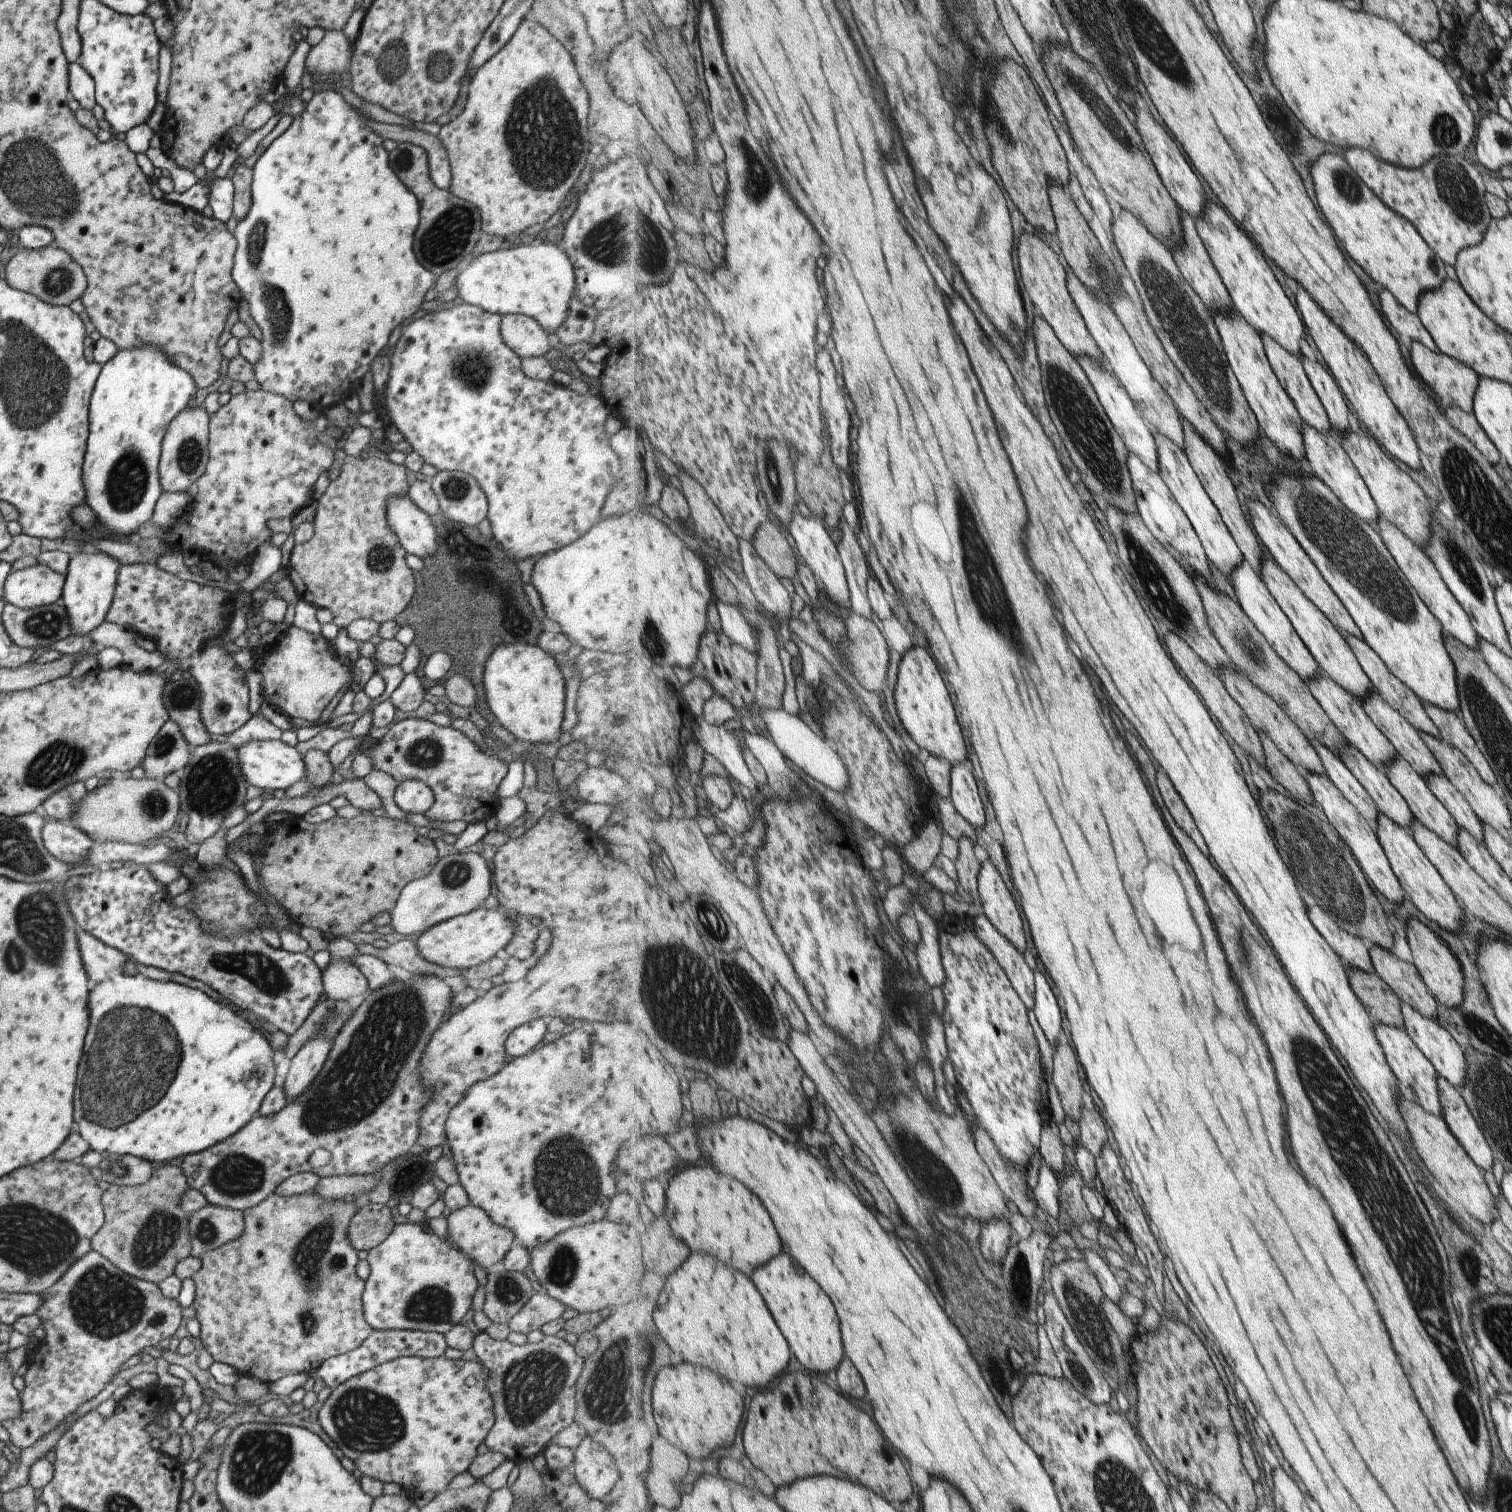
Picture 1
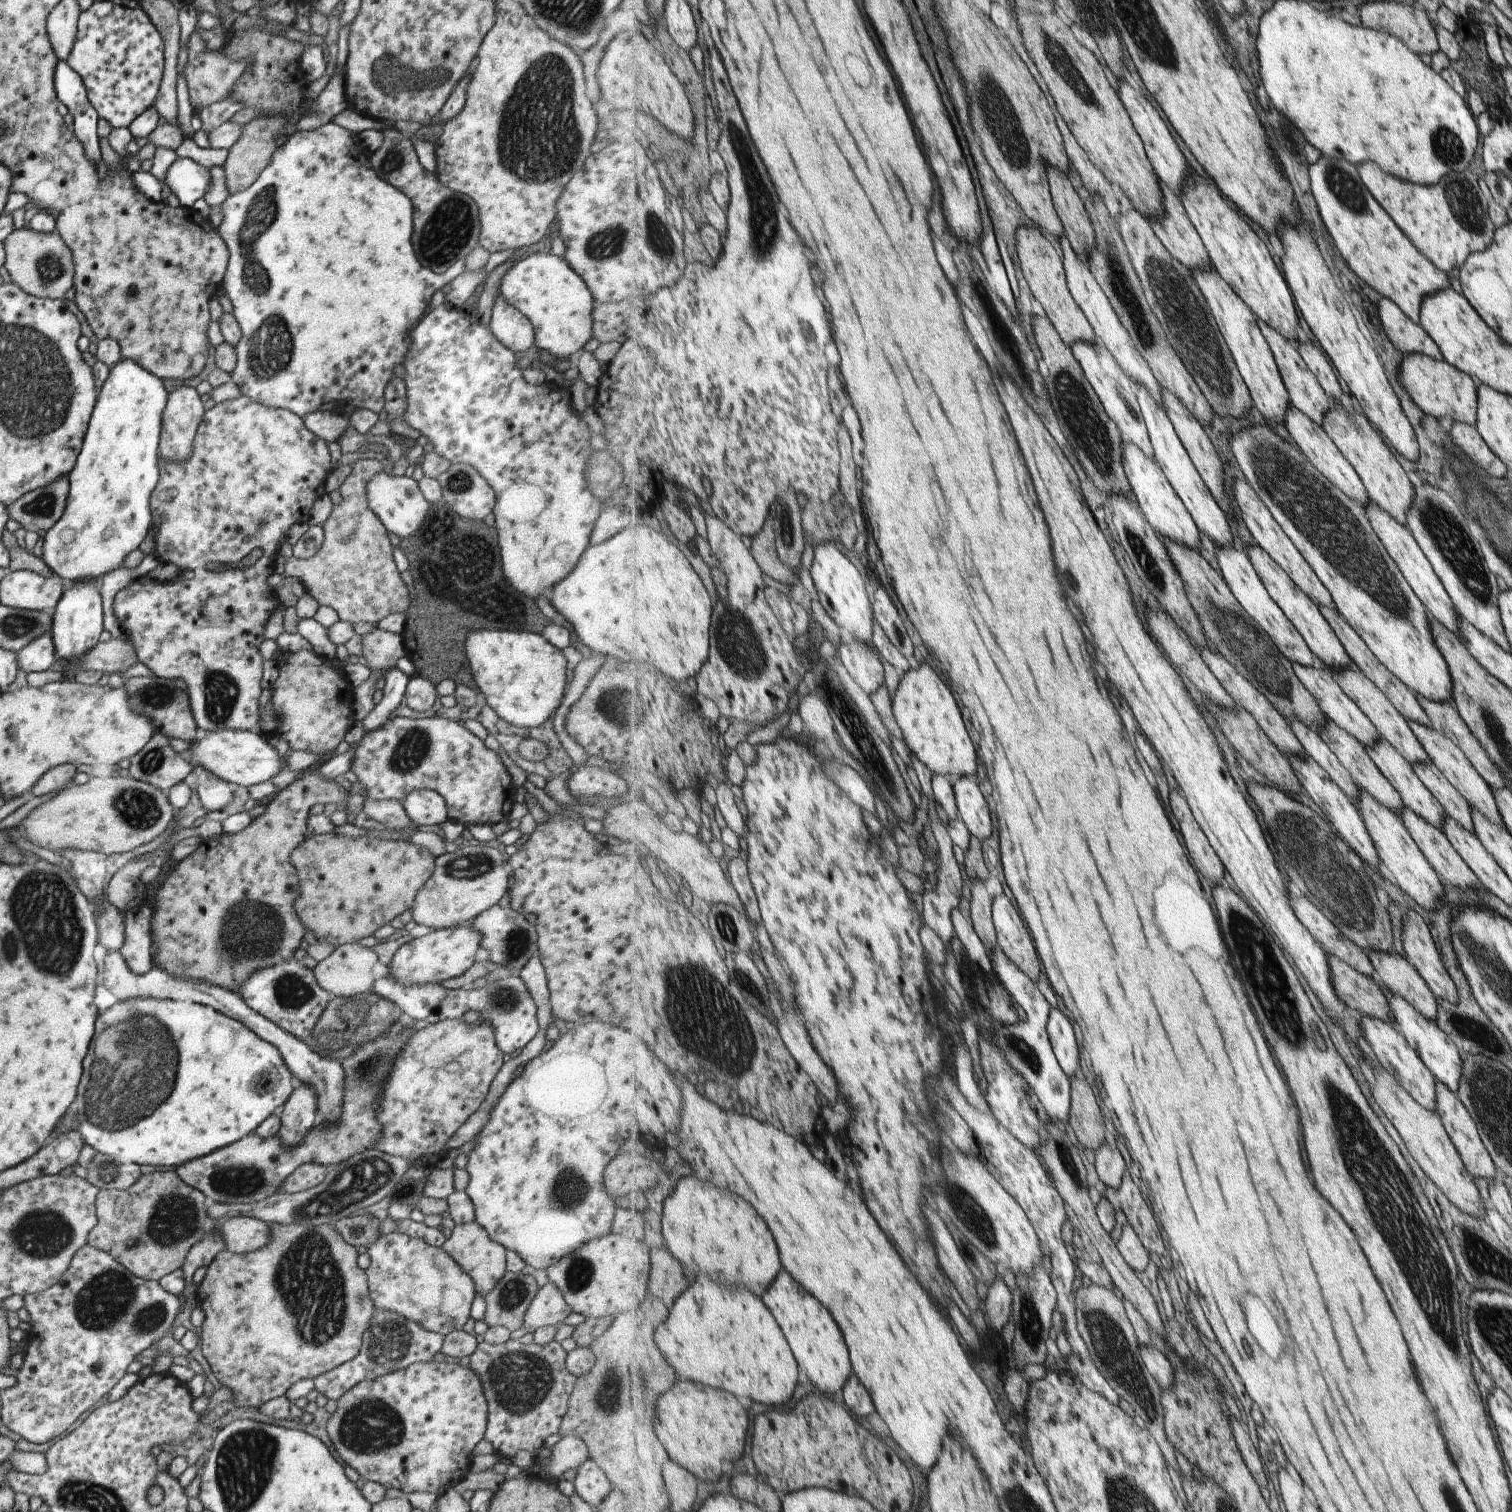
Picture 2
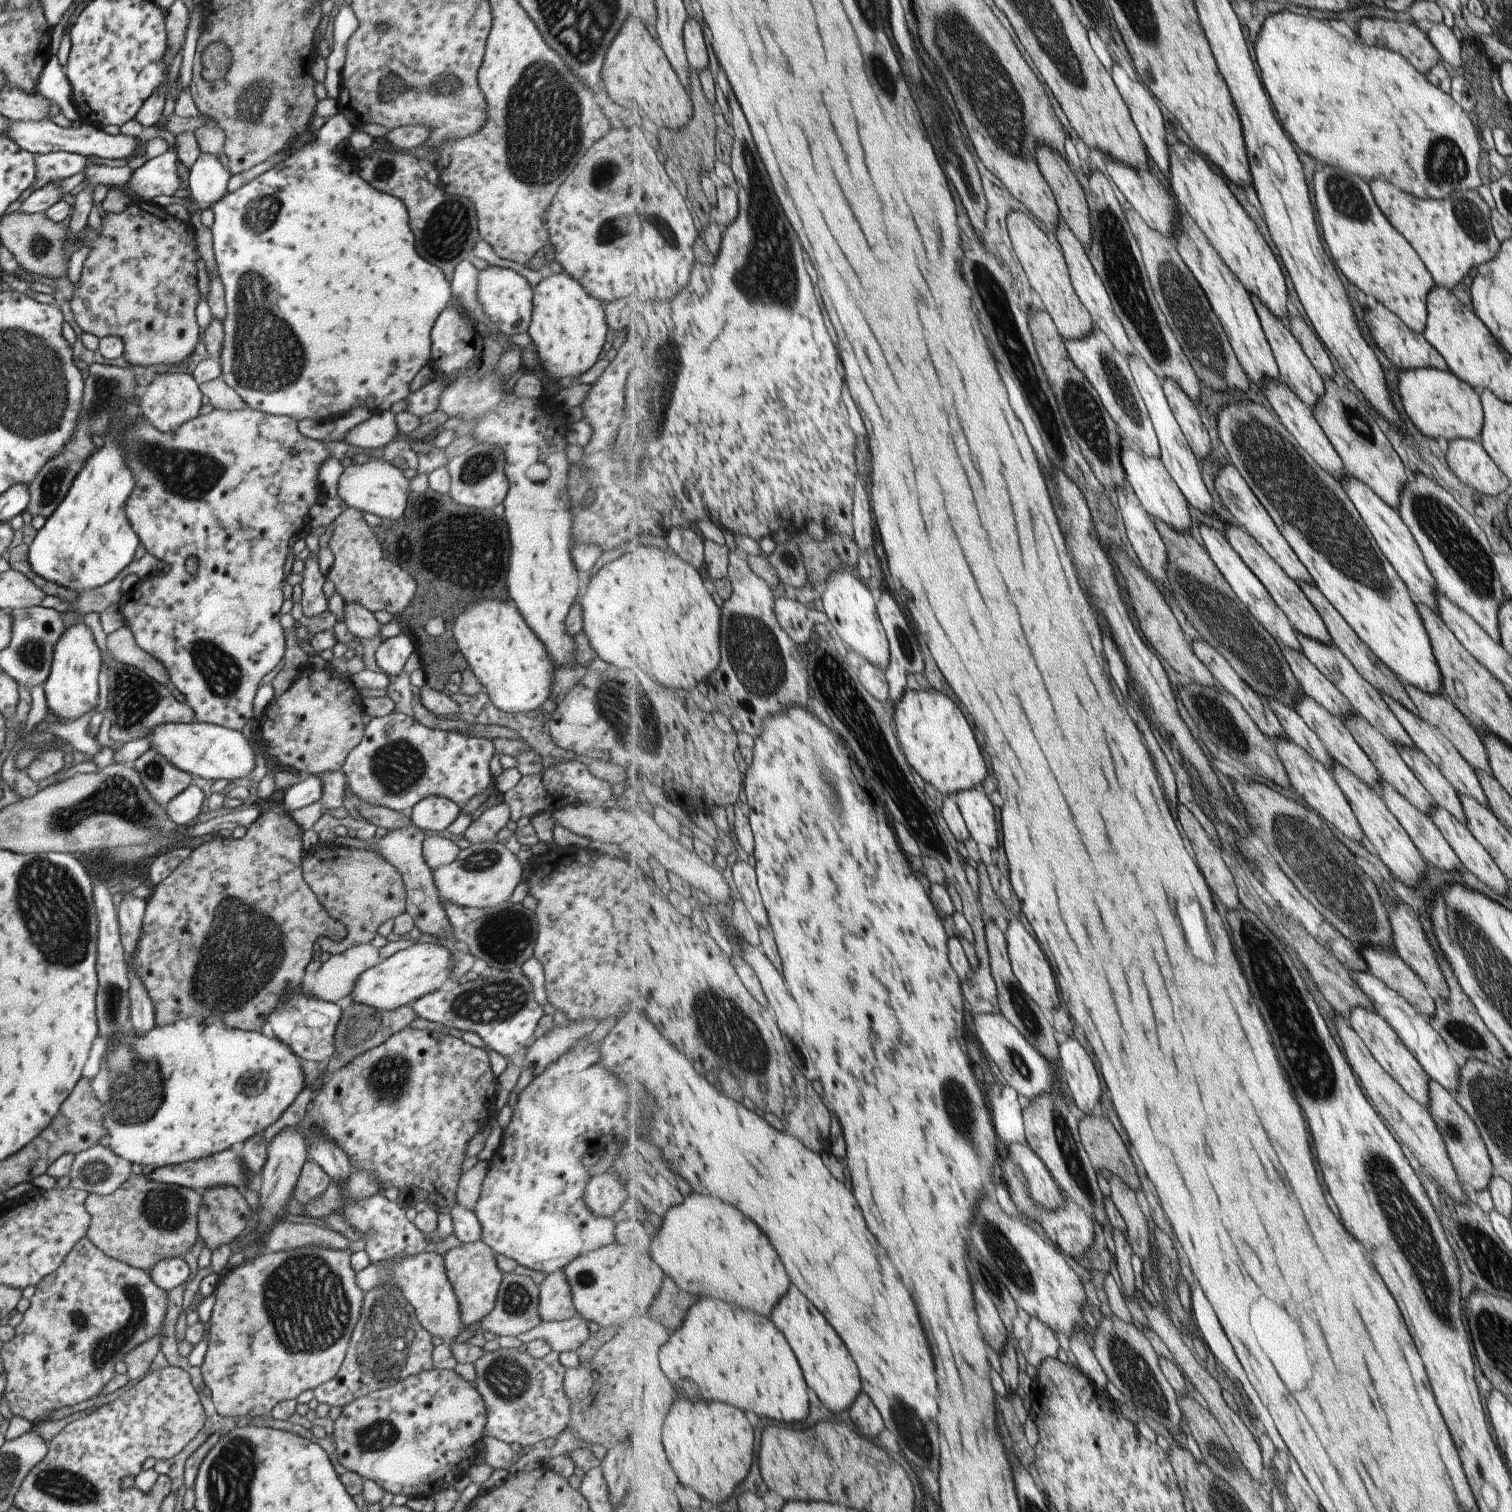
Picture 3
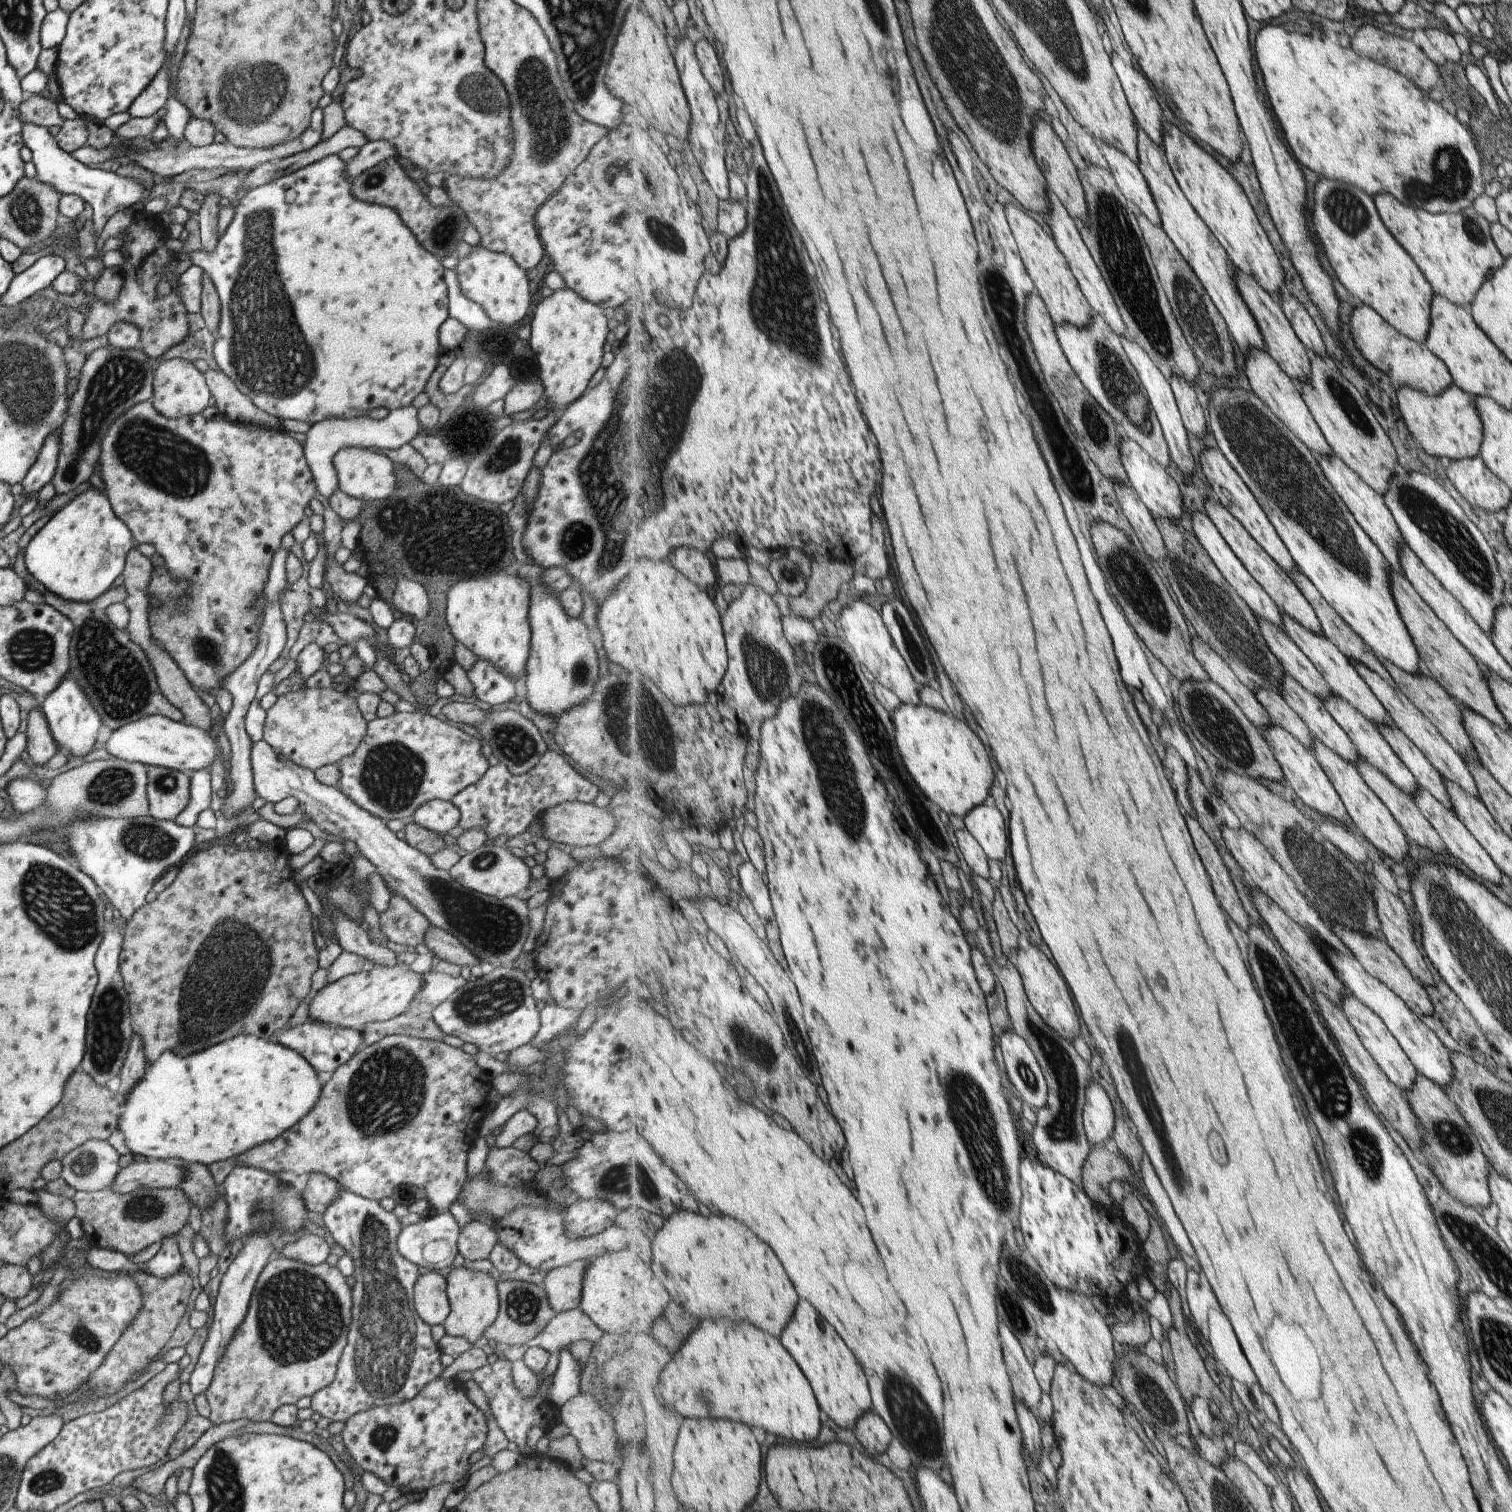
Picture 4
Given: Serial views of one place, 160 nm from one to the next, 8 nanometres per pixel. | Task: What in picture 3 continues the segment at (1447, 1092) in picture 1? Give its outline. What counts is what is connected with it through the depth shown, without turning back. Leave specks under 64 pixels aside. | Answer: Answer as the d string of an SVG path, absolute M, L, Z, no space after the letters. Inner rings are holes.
M1435 1081L1431 1082L1431 1086L1428 1087L1428 1106L1426 1109L1441 1135L1457 1180L1465 1186L1471 1186L1475 1191L1486 1189L1493 1175L1492 1161L1477 1127L1469 1118L1468 1113L1447 1094L1446 1089Z

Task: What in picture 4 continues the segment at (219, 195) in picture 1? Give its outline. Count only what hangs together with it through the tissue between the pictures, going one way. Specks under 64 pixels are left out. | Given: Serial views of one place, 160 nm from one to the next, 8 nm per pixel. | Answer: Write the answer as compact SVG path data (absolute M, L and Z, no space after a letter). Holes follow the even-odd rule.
M27 121L20 123L20 125L23 144L31 152L30 161L36 170L36 179L42 183L50 184L61 196L76 194L91 207L90 236L92 241L99 236L103 225L115 212L123 211L127 206L131 206L143 197L147 198L150 190L143 190L135 180L122 178L116 173L84 165L75 160L70 154L63 152L54 141L54 136L47 131L47 127L28 123Z

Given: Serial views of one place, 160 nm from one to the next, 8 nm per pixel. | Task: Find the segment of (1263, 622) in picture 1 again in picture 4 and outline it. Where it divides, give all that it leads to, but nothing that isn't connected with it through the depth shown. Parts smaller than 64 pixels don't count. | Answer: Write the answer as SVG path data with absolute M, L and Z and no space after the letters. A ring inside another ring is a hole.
M1195 511L1192 516L1191 525L1197 535L1197 538L1201 541L1201 544L1205 547L1205 550L1210 554L1213 562L1217 565L1217 568L1221 569L1223 576L1230 582L1230 585L1241 595L1241 598L1252 608L1252 611L1256 614L1256 617L1261 617L1273 621L1273 624L1279 625L1284 628L1282 624L1282 610L1273 597L1253 578L1252 572L1249 572L1248 567L1244 565L1244 561L1233 552L1233 549L1229 546L1228 541L1221 534L1220 529L1211 520L1211 517L1206 512Z

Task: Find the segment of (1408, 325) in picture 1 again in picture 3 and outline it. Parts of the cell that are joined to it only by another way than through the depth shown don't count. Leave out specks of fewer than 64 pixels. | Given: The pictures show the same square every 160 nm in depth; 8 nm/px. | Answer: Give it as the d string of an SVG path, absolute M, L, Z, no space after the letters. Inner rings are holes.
M1375 304L1375 306L1365 307L1365 326L1375 342L1375 346L1385 354L1385 358L1393 366L1397 366L1399 371L1409 370L1409 368L1437 368L1437 370L1447 370L1444 358L1437 353L1431 344L1422 336L1412 332L1395 314L1389 312L1384 305Z

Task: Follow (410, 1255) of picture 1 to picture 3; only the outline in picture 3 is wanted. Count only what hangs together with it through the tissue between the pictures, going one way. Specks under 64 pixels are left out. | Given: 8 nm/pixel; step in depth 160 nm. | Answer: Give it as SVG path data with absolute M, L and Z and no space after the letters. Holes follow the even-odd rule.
M419 1252L413 1256L399 1256L399 1258L389 1258L377 1264L369 1264L360 1272L355 1273L355 1284L364 1292L375 1290L379 1284L395 1286L397 1292L413 1308L419 1325L431 1337L441 1338L445 1344L451 1343L464 1328L459 1304L457 1304L453 1286L449 1284L449 1278L445 1274L443 1256L440 1254Z

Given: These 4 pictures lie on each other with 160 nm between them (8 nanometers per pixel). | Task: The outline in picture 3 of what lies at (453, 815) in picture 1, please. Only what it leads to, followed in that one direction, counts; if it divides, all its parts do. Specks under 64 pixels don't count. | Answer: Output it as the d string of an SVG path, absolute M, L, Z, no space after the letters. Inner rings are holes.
M397 712L383 717L371 717L371 720L365 723L363 737L347 754L340 771L347 779L346 786L349 787L354 798L409 817L413 804L417 804L421 798L427 796L443 796L460 808L473 796L492 789L482 803L487 801L495 790L495 781L489 772L489 760L493 756L493 751L494 747L490 740L474 738L468 732L425 728L413 717ZM505 802L491 805L480 812L479 818L475 818L463 832L463 839L471 844L491 842L495 834L504 828L510 821L509 806Z

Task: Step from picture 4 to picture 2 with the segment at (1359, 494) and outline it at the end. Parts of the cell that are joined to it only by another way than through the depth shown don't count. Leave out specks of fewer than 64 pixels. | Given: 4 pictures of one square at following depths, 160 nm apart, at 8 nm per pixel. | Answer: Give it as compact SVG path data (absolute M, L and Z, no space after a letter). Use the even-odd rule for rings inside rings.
M1371 501L1366 504L1364 513L1365 516L1369 516L1369 524L1373 532L1377 532L1376 535L1381 536L1380 543L1385 544L1384 549L1389 552L1388 555L1392 557L1395 566L1397 566L1403 578L1405 578L1407 584L1411 587L1413 594L1415 594L1419 602L1425 606L1425 610L1445 628L1448 628L1451 632L1460 636L1456 625L1457 614L1455 613L1452 602L1449 596L1447 596L1443 585L1439 582L1437 576L1435 576L1417 540L1412 533L1408 531L1407 526L1395 520L1388 512L1385 512L1379 505Z

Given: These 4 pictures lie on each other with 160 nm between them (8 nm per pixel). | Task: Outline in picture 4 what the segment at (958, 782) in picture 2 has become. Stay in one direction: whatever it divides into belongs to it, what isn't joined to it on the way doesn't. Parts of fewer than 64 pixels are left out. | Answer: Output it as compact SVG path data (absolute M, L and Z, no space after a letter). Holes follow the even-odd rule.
M982 804L963 818L966 829L993 860L1005 860L1009 854L1009 830L1001 810L995 804Z

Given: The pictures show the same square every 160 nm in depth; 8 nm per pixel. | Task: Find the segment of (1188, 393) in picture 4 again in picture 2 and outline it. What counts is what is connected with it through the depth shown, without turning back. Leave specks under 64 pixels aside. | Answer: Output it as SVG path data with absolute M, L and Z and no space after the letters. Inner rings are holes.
M1162 387L1162 400L1164 401L1164 407L1172 420L1173 426L1176 428L1181 440L1184 441L1185 448L1188 449L1193 462L1196 464L1197 470L1204 477L1204 481L1208 484L1208 487L1212 490L1213 496L1217 502L1221 504L1221 508L1226 513L1229 513L1229 517L1232 515L1233 506L1231 506L1231 500L1225 492L1225 470L1223 470L1223 462L1215 444L1211 442L1211 438L1207 436L1205 428L1203 428L1202 422L1185 406L1185 403L1168 388Z

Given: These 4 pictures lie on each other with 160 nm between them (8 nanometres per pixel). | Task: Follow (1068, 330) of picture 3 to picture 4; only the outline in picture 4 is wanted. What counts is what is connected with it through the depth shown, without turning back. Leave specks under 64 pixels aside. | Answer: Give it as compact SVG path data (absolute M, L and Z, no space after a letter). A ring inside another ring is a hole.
M1009 203L1006 206L1006 217L1018 242L1029 276L1033 279L1038 292L1046 302L1055 324L1071 323L1081 328L1089 326L1093 316L1091 303L1082 291L1076 274L1065 258L1065 253L1059 250L1060 245L1055 244L1054 236L1049 236L1043 230L1043 226L1035 218L1031 218L1019 203Z

